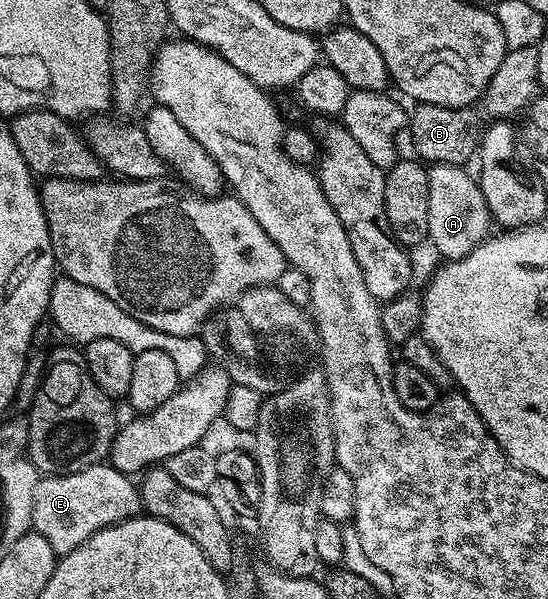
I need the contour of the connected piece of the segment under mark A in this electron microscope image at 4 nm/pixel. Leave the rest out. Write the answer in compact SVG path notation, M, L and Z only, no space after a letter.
M433 164L427 168L429 178L429 234L427 240L443 255L444 261L459 260L474 250L482 240L486 240L493 228L491 211L485 202L485 194L481 194L479 181L474 175L467 173L466 167L458 164Z

